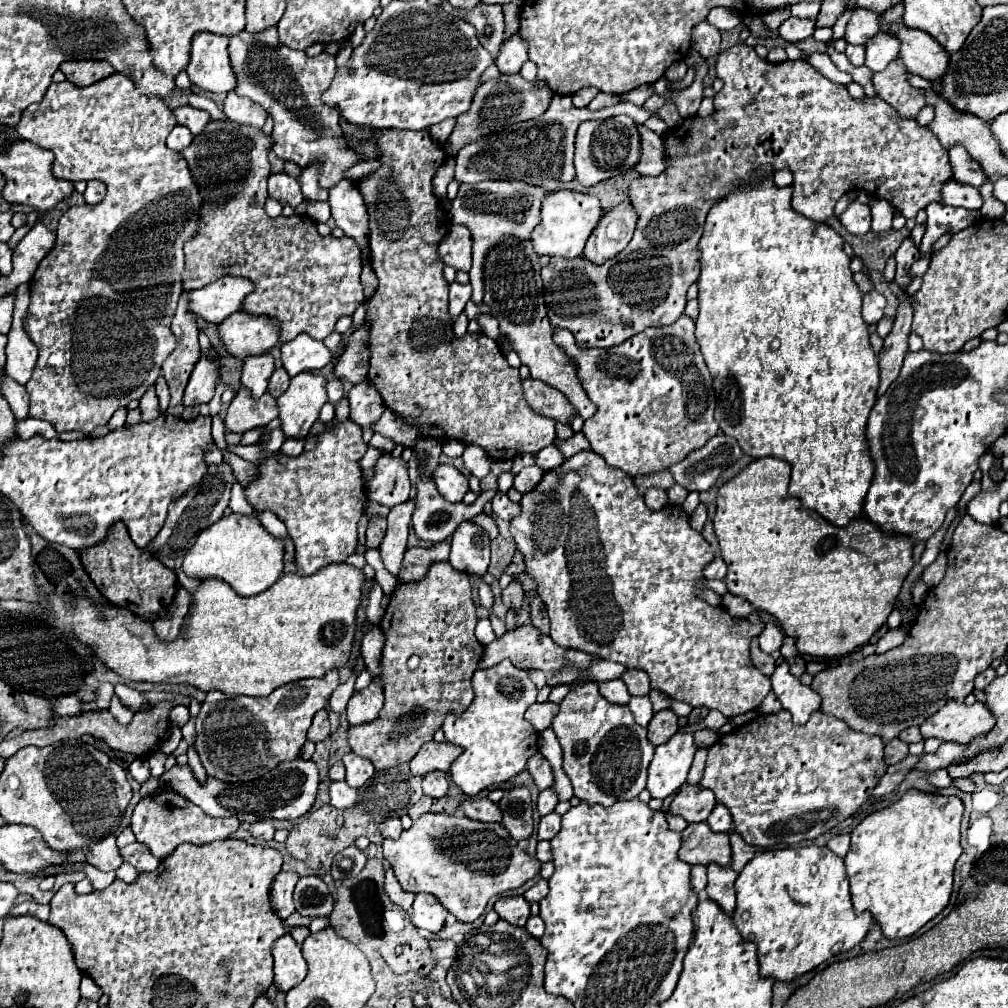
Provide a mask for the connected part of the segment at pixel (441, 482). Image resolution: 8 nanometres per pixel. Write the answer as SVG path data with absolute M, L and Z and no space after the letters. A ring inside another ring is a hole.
M438 464L436 472L432 472L432 482L436 484L438 492L450 502L462 502L464 494L468 492L466 476L448 464Z

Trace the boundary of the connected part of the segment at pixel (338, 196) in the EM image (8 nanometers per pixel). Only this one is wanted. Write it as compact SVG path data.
M340 180L340 184L328 190L328 204L332 208L332 218L336 226L352 236L358 246L366 246L368 242L368 216L364 200L358 192L354 180Z

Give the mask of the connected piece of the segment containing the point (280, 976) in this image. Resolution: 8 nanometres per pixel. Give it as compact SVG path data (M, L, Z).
M290 934L272 944L272 956L274 956L274 984L280 990L288 992L306 978L306 960L300 952L300 944L296 944Z

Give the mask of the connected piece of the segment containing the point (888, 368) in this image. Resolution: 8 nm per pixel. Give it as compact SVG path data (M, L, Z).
M908 296L906 304L898 306L898 316L896 316L894 328L884 338L884 346L878 354L878 366L880 366L878 396L882 396L886 392L886 388L896 380L896 376L902 368L902 358L908 352L906 338L910 334L910 324L912 324L912 306L910 306L910 296Z

